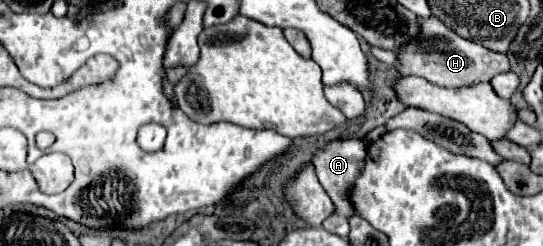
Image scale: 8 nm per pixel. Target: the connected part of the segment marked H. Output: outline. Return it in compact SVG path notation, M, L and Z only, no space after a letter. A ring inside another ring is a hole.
M437 17L423 19L421 39L413 45L401 47L397 51L397 55L399 55L397 69L403 75L417 75L417 77L435 81L437 85L443 85L443 87L467 87L467 85L487 83L493 79L491 81L493 89L497 89L497 93L501 93L501 97L507 97L507 99L519 87L519 77L513 71L509 71L507 55L495 53L491 49L485 49L477 43L471 43L471 41L459 37L455 31L445 27ZM499 73L503 73L503 75L499 75Z

